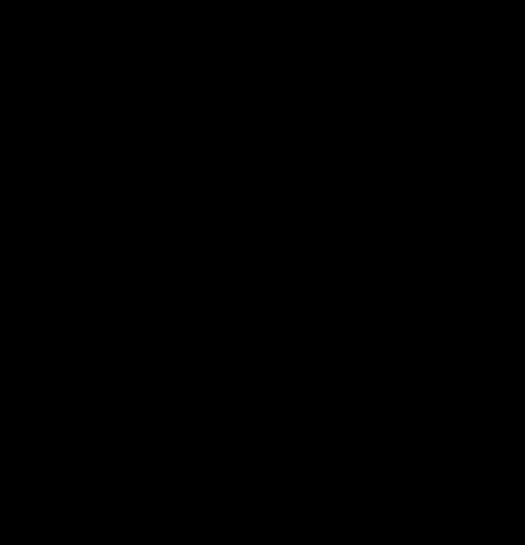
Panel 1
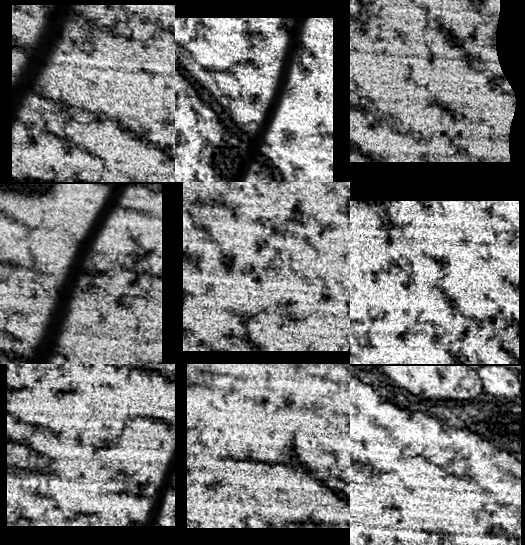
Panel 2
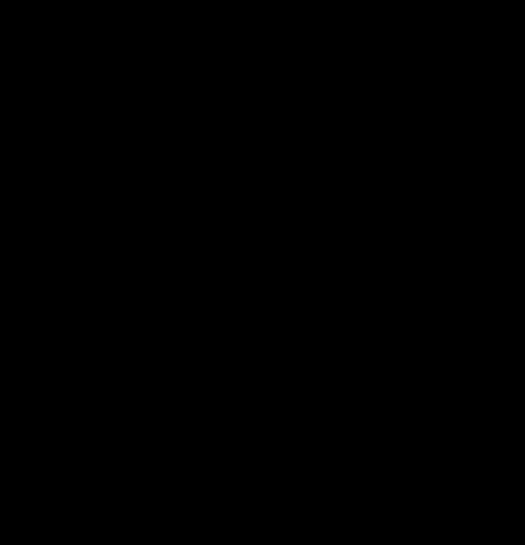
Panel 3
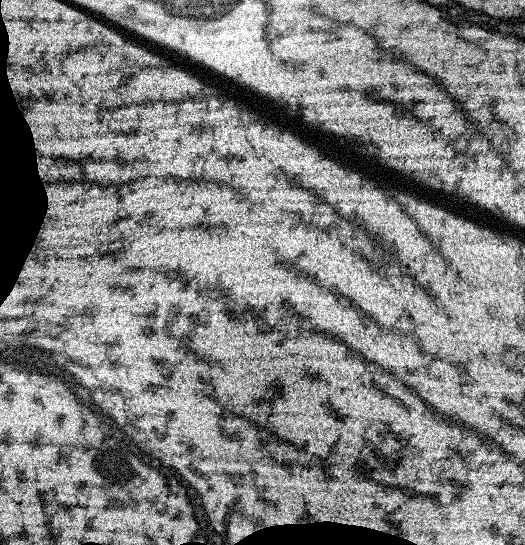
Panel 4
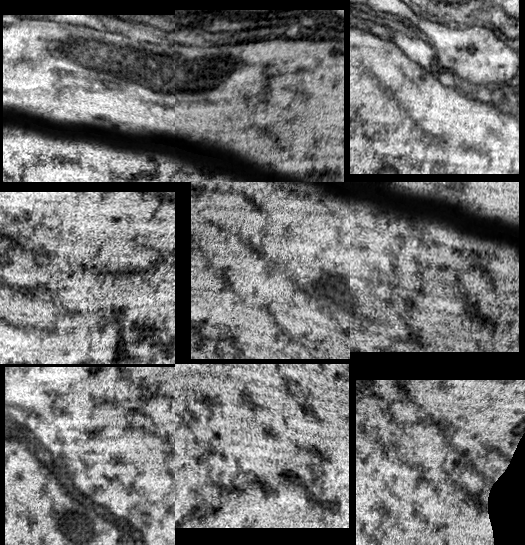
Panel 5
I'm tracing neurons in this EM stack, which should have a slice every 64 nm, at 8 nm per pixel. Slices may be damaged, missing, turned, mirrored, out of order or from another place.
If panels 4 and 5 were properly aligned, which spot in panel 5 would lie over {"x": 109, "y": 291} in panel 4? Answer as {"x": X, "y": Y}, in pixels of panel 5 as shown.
{"x": 57, "y": 336}

